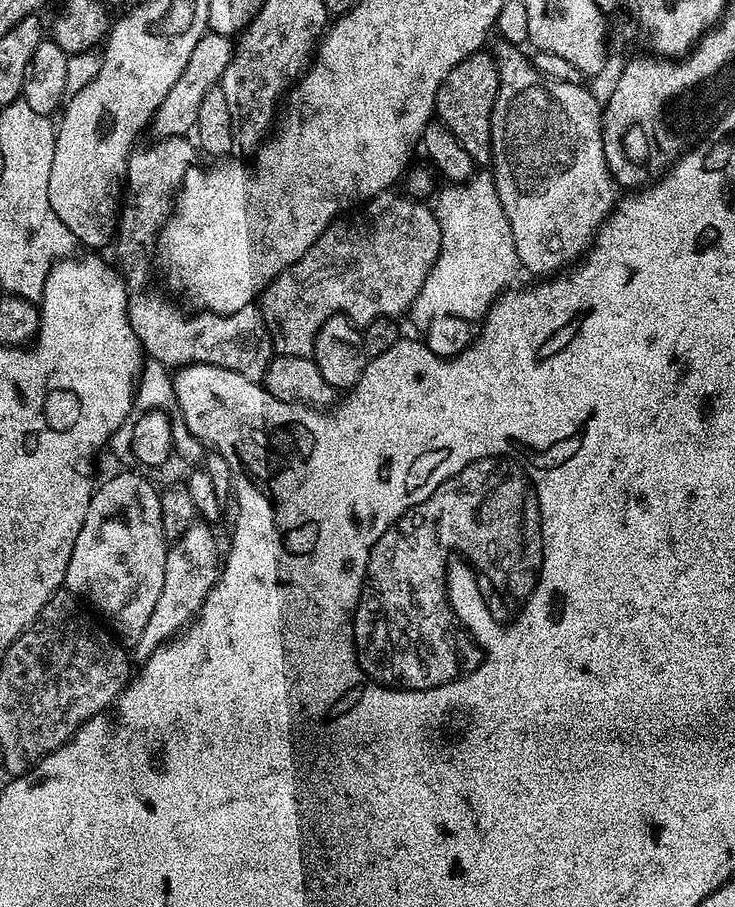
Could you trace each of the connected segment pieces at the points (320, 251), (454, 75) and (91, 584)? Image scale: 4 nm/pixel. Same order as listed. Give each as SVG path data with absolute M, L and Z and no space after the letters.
M396 190L386 191L359 210L333 220L301 260L269 282L259 297L258 307L264 315L276 356L311 357L316 335L331 316L347 316L353 324L367 326L384 317L399 318L411 309L440 253L440 227L429 205L427 208L419 199L403 195L399 196Z
M481 50L462 58L450 74L438 86L435 115L439 123L444 124L458 138L460 148L470 154L477 165L484 166L492 158L492 139L490 138L490 118L494 110L494 100L498 98L500 75L493 53Z
M120 472L92 493L86 522L82 522L82 530L78 530L78 539L74 541L74 550L70 554L70 566L66 566L63 587L85 605L93 604L108 619L107 627L117 637L125 636L129 642L135 642L142 638L142 630L146 630L146 622L158 602L158 594L162 594L168 549L162 532L158 488L132 472Z

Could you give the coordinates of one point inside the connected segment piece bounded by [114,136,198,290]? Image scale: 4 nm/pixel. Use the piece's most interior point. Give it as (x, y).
(154, 175)

